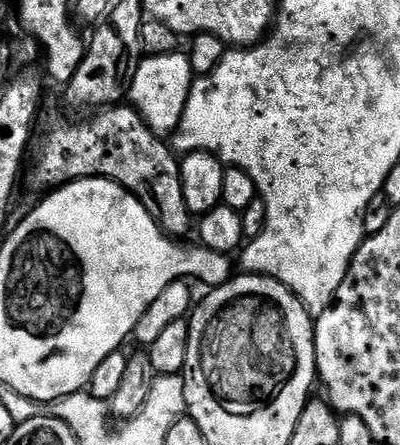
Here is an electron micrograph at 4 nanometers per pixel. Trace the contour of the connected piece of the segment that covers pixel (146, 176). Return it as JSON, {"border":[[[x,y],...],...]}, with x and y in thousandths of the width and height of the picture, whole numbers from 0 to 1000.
{"border":[[[328,234],[273,238],[233,265],[233,274],[123,279],[100,348],[80,373],[83,422],[120,431],[200,400],[270,400],[313,418],[400,501],[413,526],[450,539],[458,526],[483,524],[485,490],[465,467],[465,440],[455,440],[450,366],[433,330],[370,283]]]}

